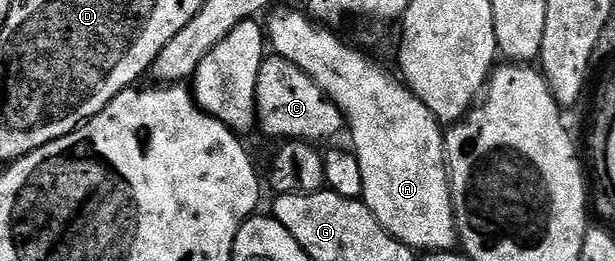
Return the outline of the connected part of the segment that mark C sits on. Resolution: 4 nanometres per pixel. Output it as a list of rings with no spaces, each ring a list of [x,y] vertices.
[[[274,55],[264,60],[257,75],[255,116],[258,132],[263,132],[267,137],[279,137],[278,139],[320,143],[319,141],[327,141],[345,129],[343,112],[323,94],[321,87],[317,87],[317,83],[313,83],[313,79],[309,79],[301,67],[289,63],[284,57]]]

